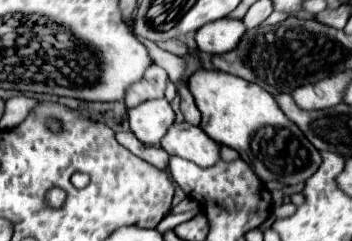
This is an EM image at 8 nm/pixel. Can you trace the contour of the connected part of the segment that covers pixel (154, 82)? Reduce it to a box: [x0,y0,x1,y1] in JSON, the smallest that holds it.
[124,64,168,108]

